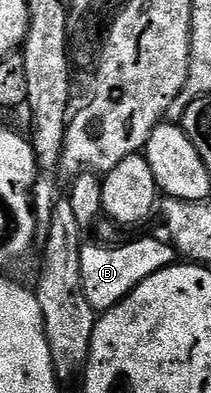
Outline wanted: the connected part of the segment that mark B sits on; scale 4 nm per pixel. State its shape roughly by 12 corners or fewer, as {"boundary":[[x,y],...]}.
{"boundary":[[167,239],[81,243],[82,290],[108,312],[177,263]]}

